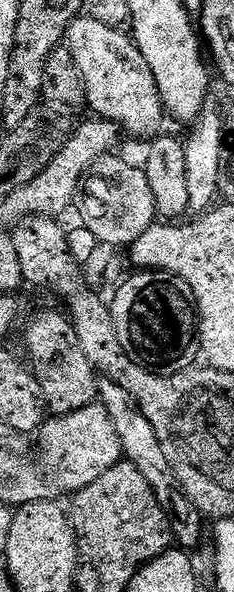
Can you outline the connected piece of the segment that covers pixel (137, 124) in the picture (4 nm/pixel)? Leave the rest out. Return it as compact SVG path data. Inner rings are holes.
M81 17L68 26L66 46L84 82L87 106L92 106L99 118L132 135L152 137L161 130L160 122L166 119L166 112L156 79L150 65L146 65L146 57L142 57L123 30L102 25L102 21L91 17Z

